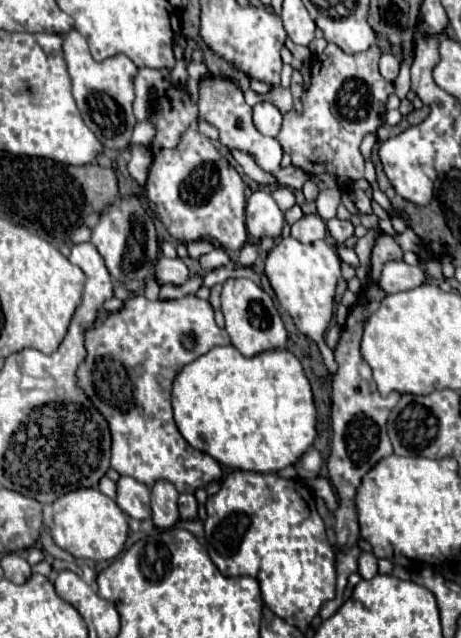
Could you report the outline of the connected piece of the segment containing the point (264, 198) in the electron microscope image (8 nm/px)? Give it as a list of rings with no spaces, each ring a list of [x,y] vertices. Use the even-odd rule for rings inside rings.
[[[260,189],[250,195],[246,203],[246,229],[254,239],[280,237],[284,229],[284,213],[268,191]]]

